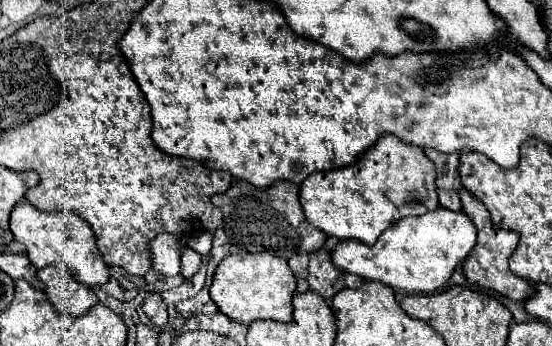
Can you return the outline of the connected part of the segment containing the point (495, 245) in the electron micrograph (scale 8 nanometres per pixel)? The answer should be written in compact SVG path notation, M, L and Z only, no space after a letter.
M460 189L460 199L462 199L462 205L464 205L464 213L474 221L474 225L478 229L478 245L476 245L474 253L470 253L470 257L462 265L468 283L484 287L484 289L492 289L492 291L496 291L496 293L500 293L500 295L504 295L504 297L508 297L516 303L524 303L526 297L532 297L534 287L530 285L530 281L516 277L508 269L508 259L514 253L514 249L518 245L518 239L520 239L518 231L496 227L490 219L488 209L478 199L474 199L474 195L470 195L466 189Z

